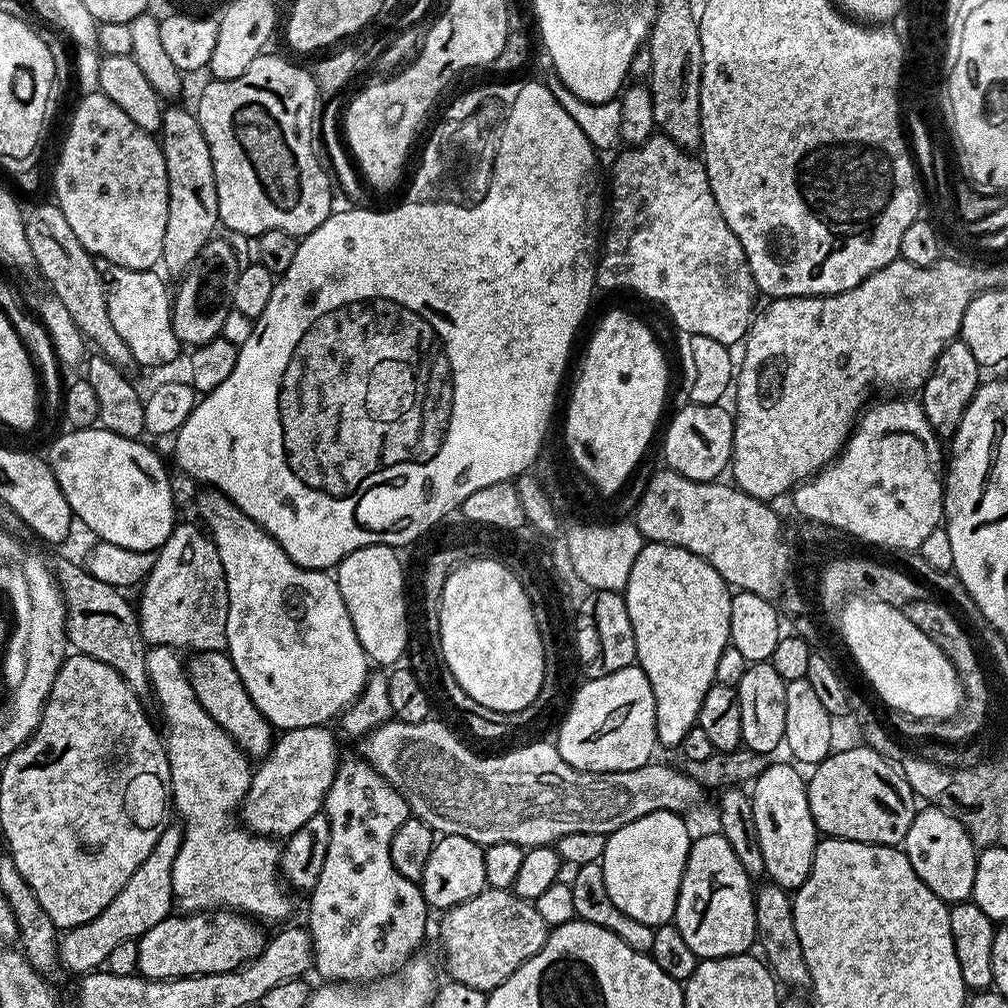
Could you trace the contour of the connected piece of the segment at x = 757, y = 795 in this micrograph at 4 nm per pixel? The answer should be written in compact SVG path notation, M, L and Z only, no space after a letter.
M769 763L751 785L750 795L767 879L785 890L795 890L806 882L810 874L818 843L818 829L810 814L805 777L800 777L799 767L788 764Z

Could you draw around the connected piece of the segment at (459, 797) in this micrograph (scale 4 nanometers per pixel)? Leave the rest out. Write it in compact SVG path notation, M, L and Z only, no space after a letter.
M393 718L388 723L381 724L379 728L374 728L367 733L363 737L362 743L364 743L365 752L363 752L363 755L366 757L368 765L383 780L390 782L390 786L394 786L394 790L398 790L398 794L404 796L404 800L408 804L408 811L415 819L430 825L433 833L470 838L482 846L497 844L498 842L510 842L511 844L519 844L521 848L527 850L529 848L555 845L556 841L561 840L566 834L607 834L626 826L630 822L634 822L634 818L642 818L646 814L654 814L655 812L687 813L687 808L691 804L698 803L700 795L702 795L700 783L693 780L687 771L680 770L678 772L674 768L667 768L664 764L656 764L657 762L643 764L638 770L630 770L629 772L583 772L574 766L570 766L570 762L566 762L562 758L562 754L556 749L555 743L552 742L548 742L548 744L528 742L523 746L516 746L508 750L505 756L479 756L478 753L471 752L462 741L456 740L455 734L442 721L435 720L435 718L414 722L413 724L407 724L404 720Z

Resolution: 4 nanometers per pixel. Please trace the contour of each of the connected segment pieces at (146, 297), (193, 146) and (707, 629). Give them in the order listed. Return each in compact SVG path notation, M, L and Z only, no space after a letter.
M108 264L102 275L108 290L106 306L110 310L110 322L114 322L118 338L126 342L133 361L144 368L164 368L174 363L182 345L174 334L170 288L164 285L165 277L156 270L134 270L117 264Z
M165 107L162 147L168 175L168 213L166 238L162 238L162 268L165 273L183 274L194 262L194 258L198 258L202 246L213 239L215 232L212 231L218 228L218 190L210 146L195 115L189 109L187 112L184 108Z
M645 543L644 549L634 558L628 585L622 589L630 626L634 626L636 664L650 678L656 707L656 739L661 745L678 746L691 728L697 727L702 700L716 683L718 658L722 650L730 647L730 606L733 593L730 586L698 554L669 544Z

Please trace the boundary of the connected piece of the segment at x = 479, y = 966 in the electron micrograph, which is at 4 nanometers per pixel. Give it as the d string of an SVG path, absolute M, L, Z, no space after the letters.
M485 887L474 898L456 904L441 916L444 917L440 920L440 948L444 951L444 964L449 972L447 975L462 982L462 986L474 986L474 990L487 993L506 982L506 978L510 978L518 966L534 958L534 954L542 950L550 931L550 925L542 918L542 914L538 914L533 901L524 900L515 891L506 888Z

